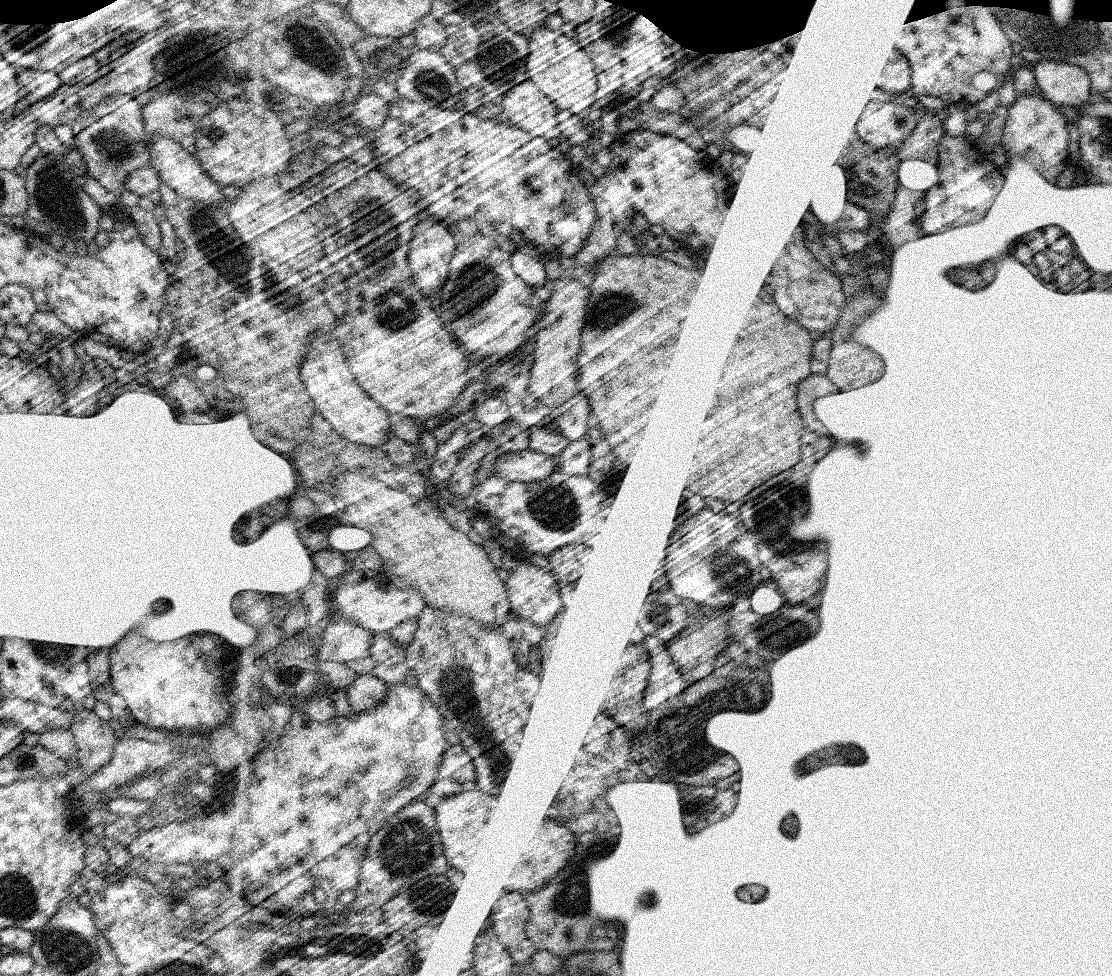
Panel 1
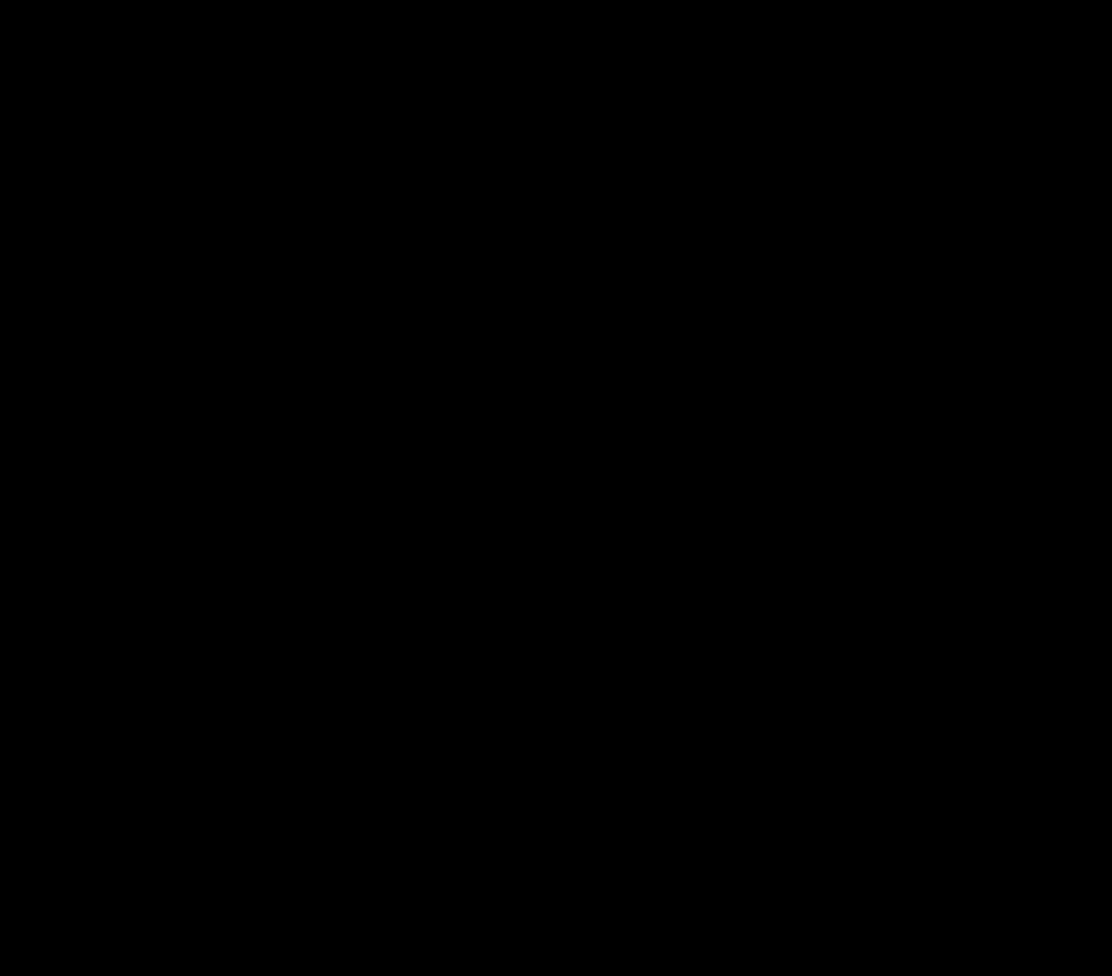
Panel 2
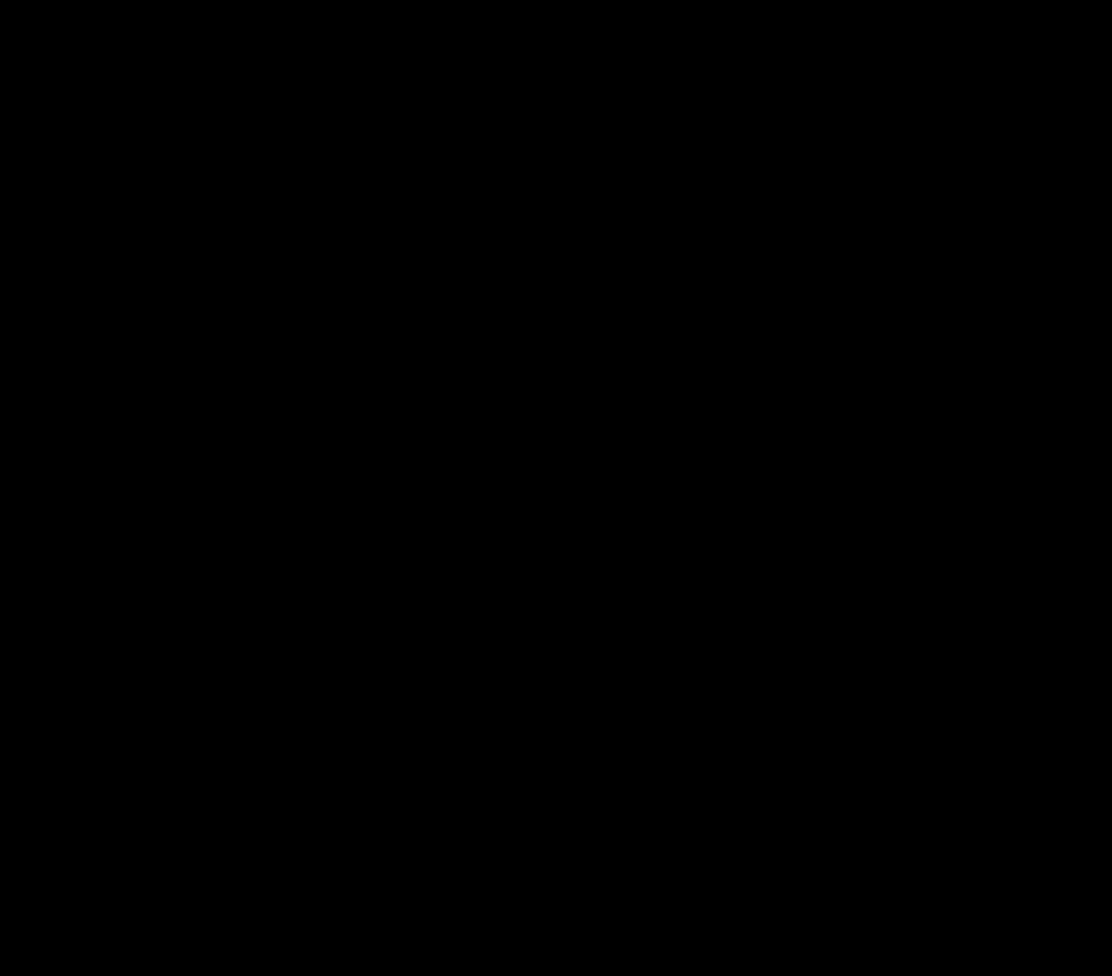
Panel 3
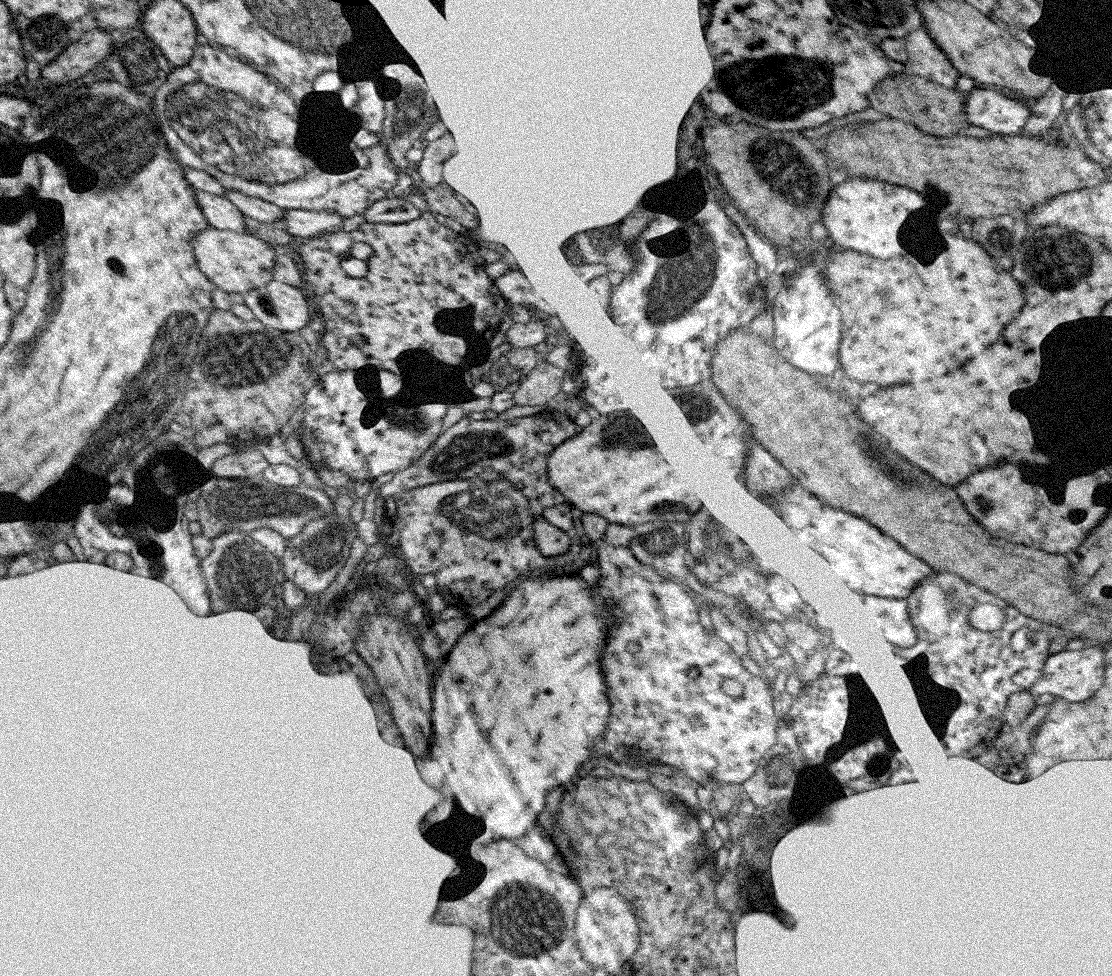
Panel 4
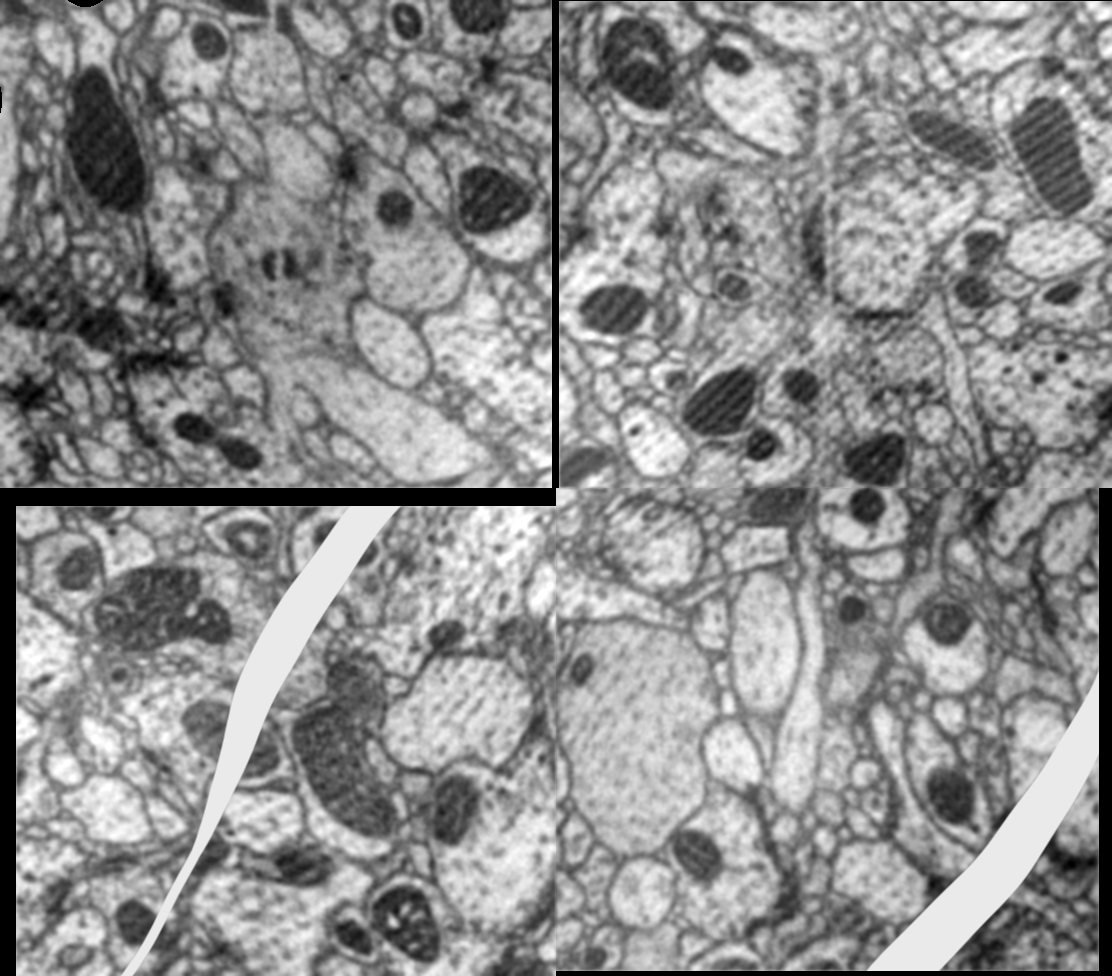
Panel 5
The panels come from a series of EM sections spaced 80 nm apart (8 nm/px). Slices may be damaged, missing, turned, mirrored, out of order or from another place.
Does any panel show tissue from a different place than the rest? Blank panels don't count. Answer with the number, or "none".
4

